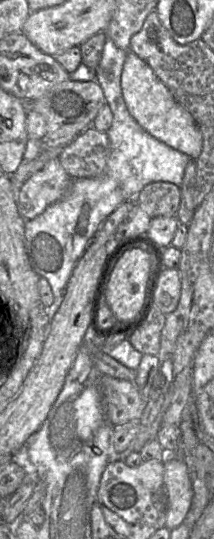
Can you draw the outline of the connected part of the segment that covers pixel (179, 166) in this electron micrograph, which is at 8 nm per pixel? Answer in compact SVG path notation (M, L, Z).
M107 36L100 62L95 71L81 63L70 74L70 80L95 80L100 85L112 112L112 124L106 132L110 155L105 174L99 178L73 180L68 194L49 206L34 219L25 221L24 244L34 272L50 285L54 302L48 307L51 318L63 301L71 273L105 219L126 201L134 201L142 189L153 182L169 182L180 187L185 168L191 160L165 143L148 134L131 116L121 89L121 74L127 51L117 47Z

